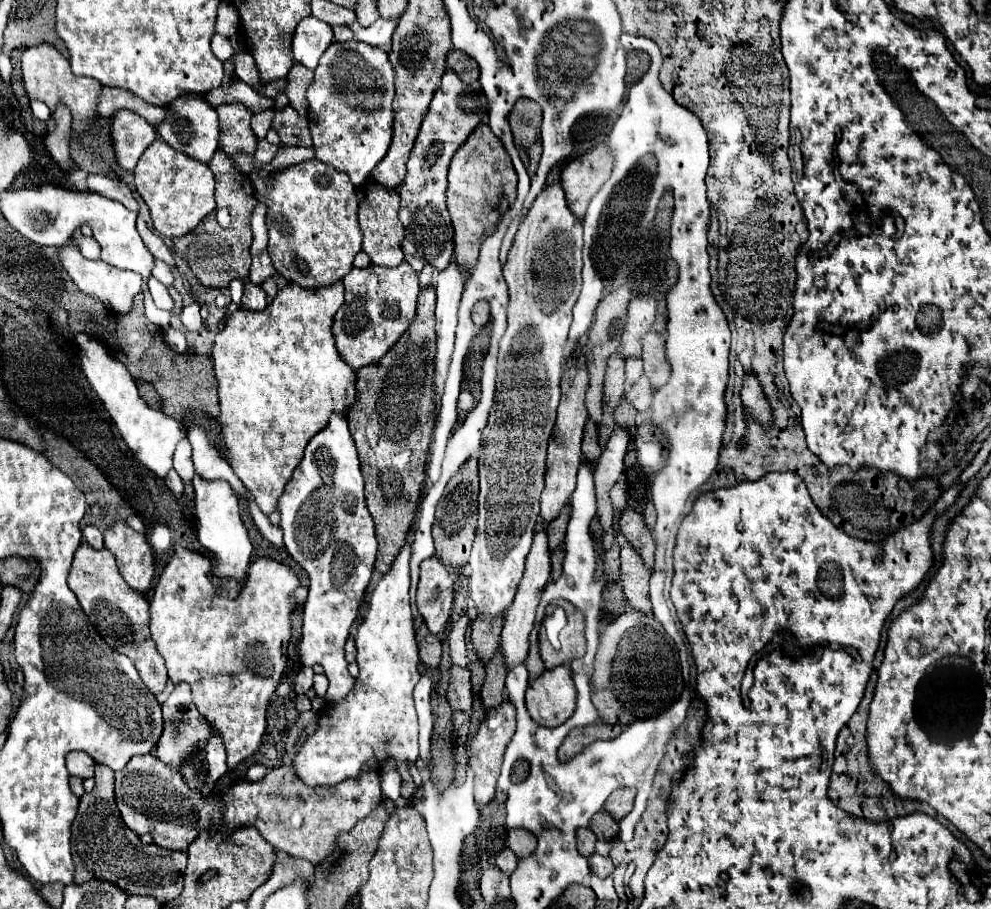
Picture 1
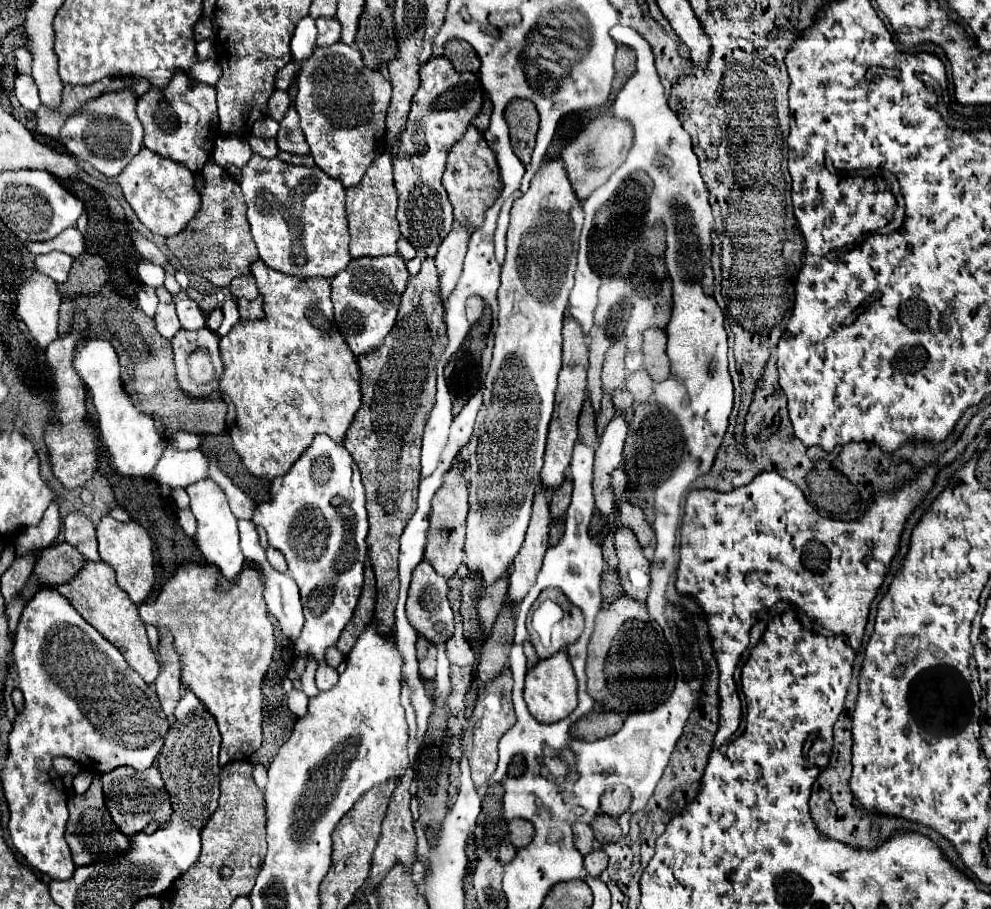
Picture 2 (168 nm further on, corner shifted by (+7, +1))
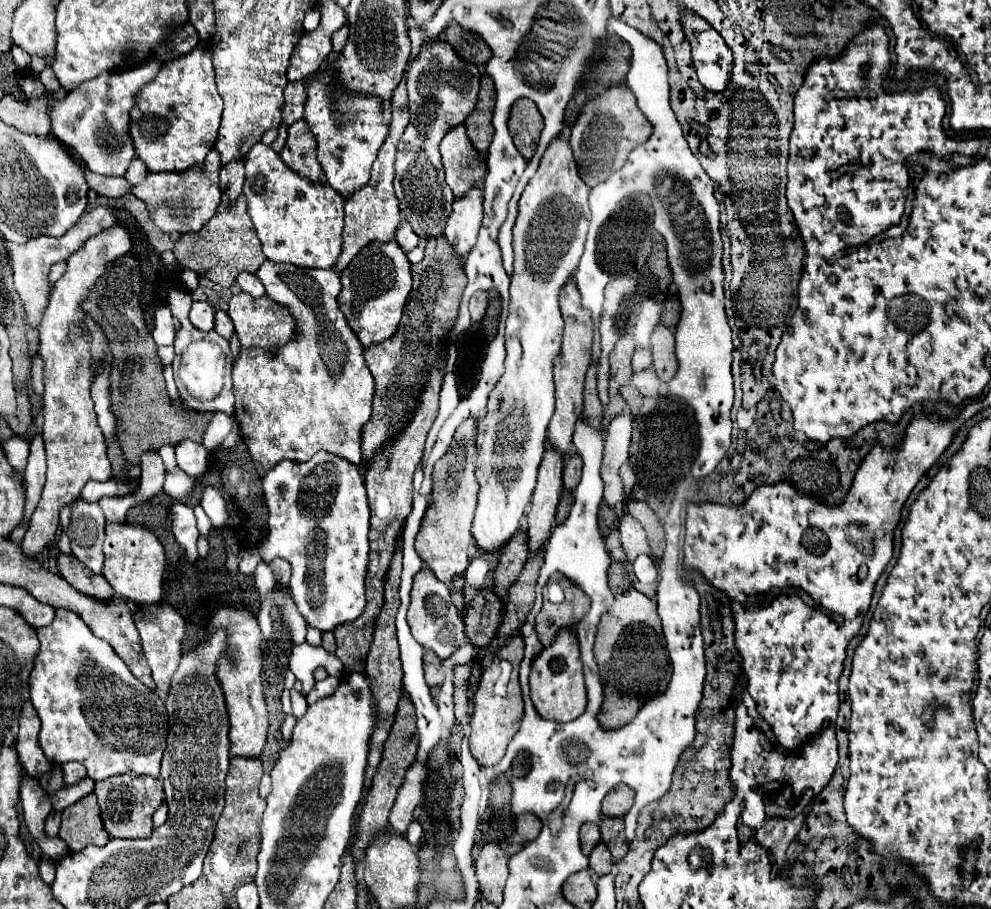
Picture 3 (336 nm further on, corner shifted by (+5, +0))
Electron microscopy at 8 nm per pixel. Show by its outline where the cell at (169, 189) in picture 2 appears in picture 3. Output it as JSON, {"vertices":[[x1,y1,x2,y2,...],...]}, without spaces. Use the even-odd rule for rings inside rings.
{"vertices":[[136,157,132,163,130,163,130,167,128,167,128,171,126,171,126,175,124,175,132,185,136,185,136,183,142,183,146,177,148,177,148,167]]}

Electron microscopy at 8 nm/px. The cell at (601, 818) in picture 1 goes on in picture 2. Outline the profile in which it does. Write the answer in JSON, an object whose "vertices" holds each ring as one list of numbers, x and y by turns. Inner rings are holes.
{"vertices":[[600,814,592,820,592,830,594,830,594,836,600,844,610,844,610,842,618,842,620,836,622,836,622,830,618,826,618,820,616,818,610,818,606,814]]}

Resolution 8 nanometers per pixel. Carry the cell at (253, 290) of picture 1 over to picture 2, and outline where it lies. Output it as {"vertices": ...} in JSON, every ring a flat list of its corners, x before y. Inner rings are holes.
{"vertices":[[252,274,246,276,236,276,236,280,230,284,230,290,236,298,246,298,246,300,256,300,258,298,258,288,256,280]]}

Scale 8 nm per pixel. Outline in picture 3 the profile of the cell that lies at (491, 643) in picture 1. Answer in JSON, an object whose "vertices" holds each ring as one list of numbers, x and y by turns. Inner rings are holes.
{"vertices":[[518,531,508,547,504,547,500,555,500,563,494,573,494,593,504,599,508,593,508,587,516,581,522,567,528,561,528,547,526,547,526,533]]}

